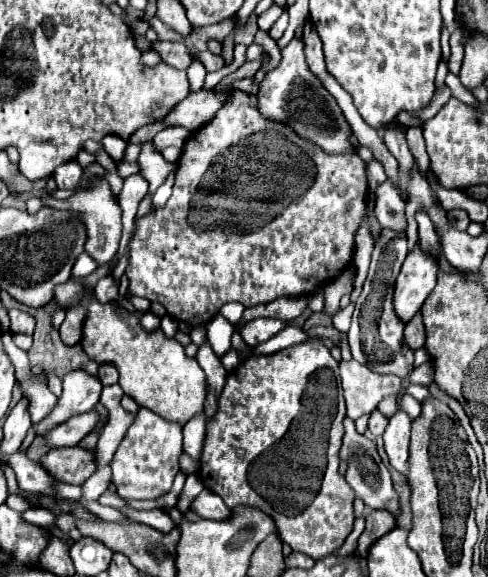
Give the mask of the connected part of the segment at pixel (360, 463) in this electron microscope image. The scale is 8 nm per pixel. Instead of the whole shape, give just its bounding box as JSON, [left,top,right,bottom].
[340,419,400,517]

